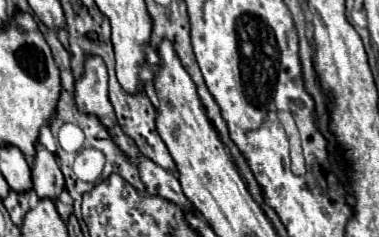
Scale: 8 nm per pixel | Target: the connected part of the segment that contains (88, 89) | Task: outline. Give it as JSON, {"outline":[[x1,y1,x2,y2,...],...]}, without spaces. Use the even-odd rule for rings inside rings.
{"outline":[[90,57,86,61,84,77,76,81,76,103,80,111,92,113,98,119,114,119,112,103,108,101,108,73,100,57]]}

